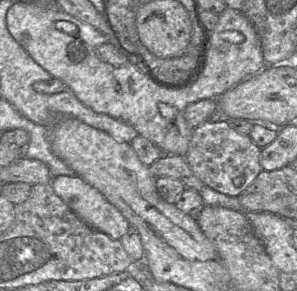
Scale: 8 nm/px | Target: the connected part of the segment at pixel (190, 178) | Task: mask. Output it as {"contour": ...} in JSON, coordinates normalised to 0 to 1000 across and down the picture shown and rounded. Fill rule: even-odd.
{"contour":[[[549,533],[502,570],[502,584],[525,612],[589,612],[606,619],[626,646],[643,646],[660,656],[694,639],[653,598],[626,546],[606,533]]]}

